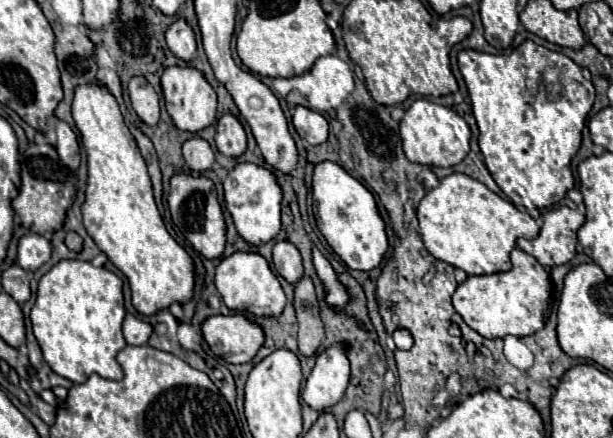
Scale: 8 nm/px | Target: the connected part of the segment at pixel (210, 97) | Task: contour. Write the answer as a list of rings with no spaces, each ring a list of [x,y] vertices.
[[[169,67],[165,69],[161,77],[161,87],[163,87],[163,97],[165,97],[165,109],[177,129],[187,131],[187,133],[199,133],[201,129],[215,123],[217,95],[213,87],[205,81],[203,73],[199,73],[193,67]]]

